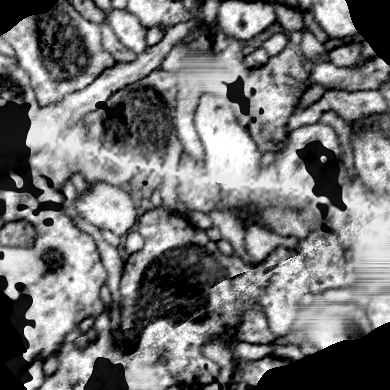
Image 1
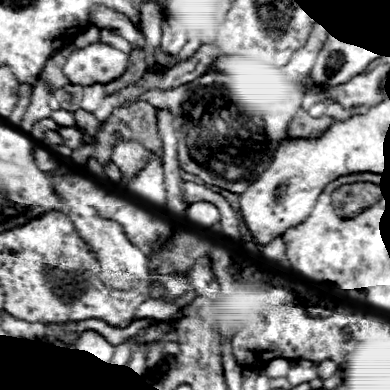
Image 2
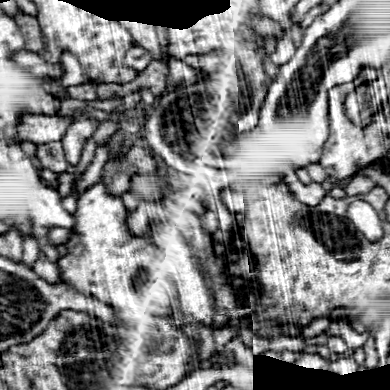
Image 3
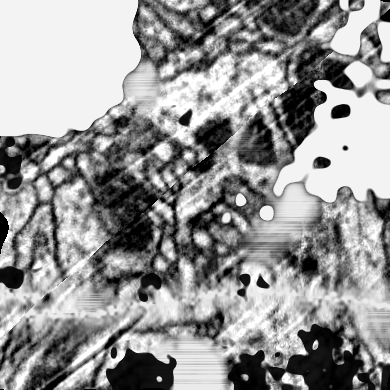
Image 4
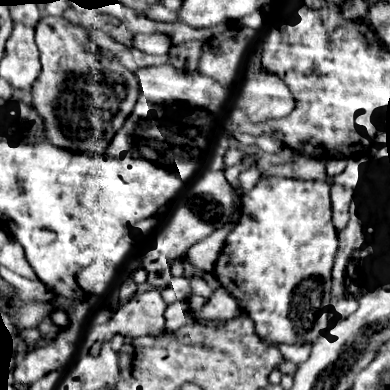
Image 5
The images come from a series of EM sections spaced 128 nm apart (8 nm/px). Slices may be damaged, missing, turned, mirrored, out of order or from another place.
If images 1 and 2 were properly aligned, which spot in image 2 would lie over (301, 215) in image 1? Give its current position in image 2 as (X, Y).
(129, 239)

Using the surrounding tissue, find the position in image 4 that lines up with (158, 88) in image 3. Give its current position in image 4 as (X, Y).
(76, 163)

